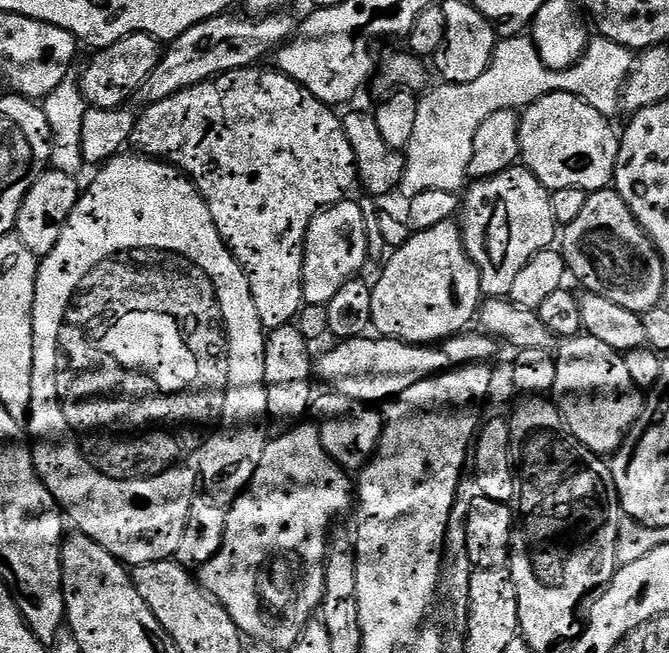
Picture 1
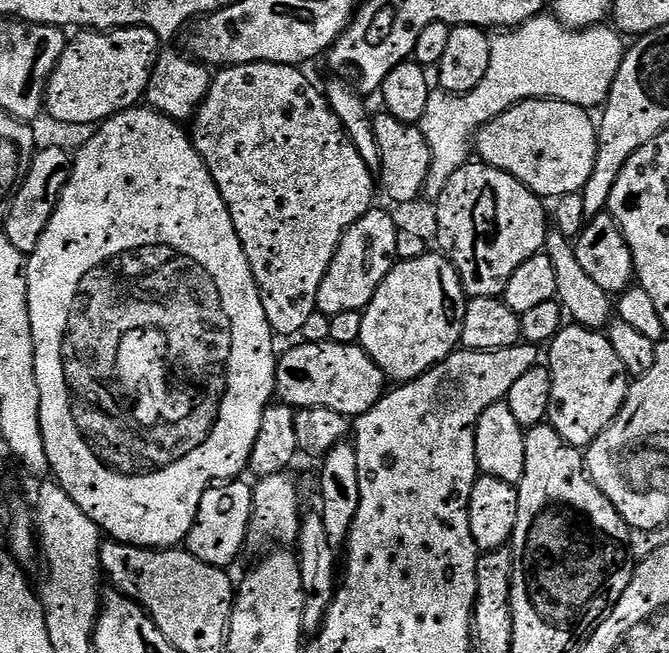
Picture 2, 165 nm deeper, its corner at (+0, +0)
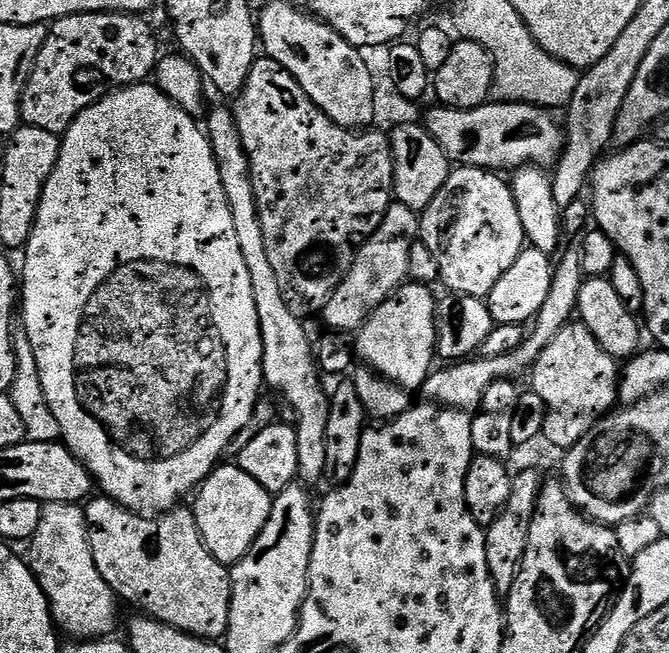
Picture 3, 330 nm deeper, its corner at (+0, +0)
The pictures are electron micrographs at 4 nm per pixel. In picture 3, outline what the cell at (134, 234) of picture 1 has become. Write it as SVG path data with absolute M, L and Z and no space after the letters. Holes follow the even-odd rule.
M155 83L129 84L127 88L118 88L94 102L82 114L72 120L69 128L62 133L58 163L50 174L46 186L42 190L42 198L36 215L36 225L30 234L26 247L23 249L24 272L22 268L22 316L24 324L22 331L30 338L30 346L34 350L34 358L38 362L38 374L42 378L42 390L46 394L46 402L50 402L50 410L54 410L54 418L58 418L60 440L72 451L74 458L78 458L86 466L92 476L95 487L110 500L115 500L124 508L132 512L139 512L141 516L155 517L162 512L171 512L181 503L180 496L188 491L199 489L205 478L212 473L213 468L221 463L226 446L246 422L250 422L250 414L254 414L256 404L262 398L260 388L265 387L264 367L262 366L262 330L258 318L258 306L254 306L254 286L250 286L250 270L246 270L246 262L242 259L242 249L238 246L238 234L234 231L234 218L230 218L230 202L226 202L226 190L222 190L222 174L218 174L218 162L214 158L214 150L208 141L207 131L198 125L197 117L186 114L186 110L179 108L162 89Z

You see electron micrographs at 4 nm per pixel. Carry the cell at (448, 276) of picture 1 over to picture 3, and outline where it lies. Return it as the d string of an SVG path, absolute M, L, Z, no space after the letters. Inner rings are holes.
M406 282L396 293L361 326L354 336L354 383L358 390L358 398L362 402L365 413L372 416L373 421L387 422L400 416L411 408L418 393L433 371L438 353L436 351L436 313L438 311L438 296L426 284Z

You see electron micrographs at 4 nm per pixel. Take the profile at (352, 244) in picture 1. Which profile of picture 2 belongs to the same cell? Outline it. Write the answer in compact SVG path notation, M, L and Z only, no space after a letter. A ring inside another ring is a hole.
M373 206L366 215L354 222L354 226L347 228L326 270L326 278L322 278L316 311L330 317L347 312L363 313L374 298L378 286L382 286L386 274L390 274L390 270L398 262L398 236L391 211L383 212L380 206Z

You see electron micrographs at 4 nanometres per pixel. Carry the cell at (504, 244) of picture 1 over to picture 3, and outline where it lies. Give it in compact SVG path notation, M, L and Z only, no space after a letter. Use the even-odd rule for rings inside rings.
M453 167L448 173L444 189L420 216L422 241L436 257L440 267L440 280L448 287L449 293L486 298L490 290L494 290L498 278L502 278L502 274L514 266L518 254L526 247L522 218L518 218L518 206L514 202L511 183L500 176L503 175L487 168Z

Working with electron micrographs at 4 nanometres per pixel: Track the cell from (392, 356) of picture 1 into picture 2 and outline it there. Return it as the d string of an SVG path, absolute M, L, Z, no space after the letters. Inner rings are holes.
M330 339L317 344L297 342L276 361L275 395L281 403L294 410L325 408L355 418L366 414L385 391L384 372L359 344L335 344Z

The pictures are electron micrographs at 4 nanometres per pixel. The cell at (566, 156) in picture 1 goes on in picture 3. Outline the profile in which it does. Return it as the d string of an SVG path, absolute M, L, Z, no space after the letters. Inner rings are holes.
M485 102L477 108L435 107L427 110L422 123L456 166L489 170L552 166L564 148L564 134L558 120L552 117L555 115L535 104Z

